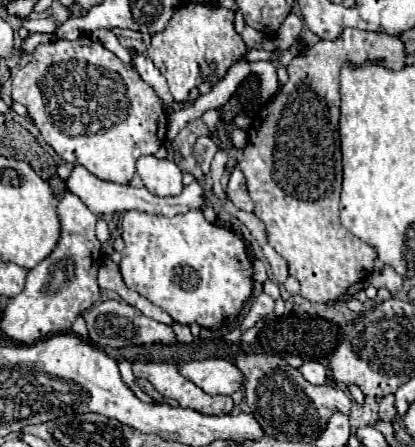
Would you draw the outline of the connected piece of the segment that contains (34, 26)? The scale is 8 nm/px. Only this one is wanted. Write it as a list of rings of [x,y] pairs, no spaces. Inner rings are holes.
[[[26,18],[26,20],[22,20],[24,22],[24,26],[28,28],[28,32],[30,34],[34,34],[34,32],[40,32],[40,34],[54,34],[56,32],[56,24],[52,22],[52,20],[48,20],[48,18],[40,18],[40,20],[30,20],[30,18]]]

